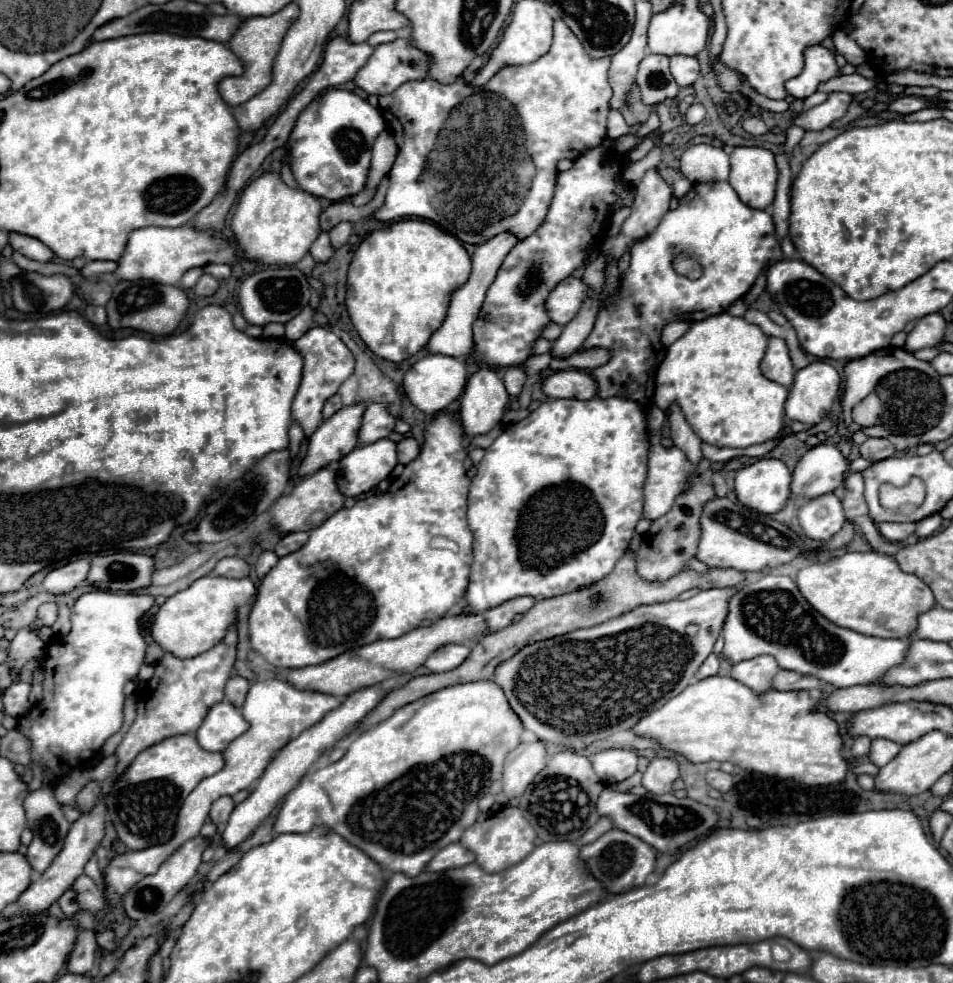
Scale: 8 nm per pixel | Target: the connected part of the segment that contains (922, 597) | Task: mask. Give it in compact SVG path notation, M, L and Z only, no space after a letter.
M876 551L844 553L826 563L810 563L798 571L796 585L802 597L830 623L874 637L910 637L914 615L934 603L926 583L916 575L900 571L894 559Z

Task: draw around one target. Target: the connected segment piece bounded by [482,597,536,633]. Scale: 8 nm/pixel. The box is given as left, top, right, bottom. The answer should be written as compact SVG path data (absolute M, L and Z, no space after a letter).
M518 597L518 599L510 599L510 601L504 601L502 605L494 607L494 609L488 609L482 613L482 617L486 619L488 623L488 633L494 633L494 631L500 631L504 629L506 625L512 623L514 615L516 613L526 613L536 601L532 597Z

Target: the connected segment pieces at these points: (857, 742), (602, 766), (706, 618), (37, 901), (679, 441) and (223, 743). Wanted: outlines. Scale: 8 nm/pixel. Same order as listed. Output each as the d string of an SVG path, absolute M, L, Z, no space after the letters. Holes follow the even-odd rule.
M866 737L854 739L854 745L852 745L852 755L854 757L866 757L868 751L870 751L870 739L866 739Z
M606 749L590 757L592 767L602 783L620 783L636 773L638 755L630 749Z
M734 589L698 591L686 601L672 599L666 603L640 605L600 625L536 641L502 661L496 667L492 681L502 687L510 709L518 715L524 729L536 733L542 741L582 751L598 739L634 727L642 715L658 709L690 683L692 675L712 653L714 641L722 631L722 619L726 619L726 603L730 595L734 595ZM688 625L698 627L694 637L686 633Z
M98 805L98 811L90 811L90 815L82 815L72 825L72 829L66 835L64 847L54 857L52 865L42 875L38 875L36 881L32 881L32 885L20 895L18 905L20 905L20 909L24 913L40 913L40 911L48 909L66 889L70 889L70 883L74 883L74 879L84 873L86 861L92 857L92 853L96 851L100 839L104 837L104 811L106 811L106 807L104 805Z
M672 403L666 411L668 415L668 425L670 425L670 439L674 441L674 445L682 451L686 451L688 459L692 463L698 463L702 459L702 441L700 437L692 431L692 427L686 423L684 413L680 411L680 407L676 403Z
M220 701L208 711L202 727L196 731L196 739L206 751L224 751L228 743L240 737L246 729L248 723L240 709L236 709L232 703Z

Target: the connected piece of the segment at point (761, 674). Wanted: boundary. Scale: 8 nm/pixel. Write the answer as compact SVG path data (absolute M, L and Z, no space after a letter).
M760 655L760 657L754 657L750 661L742 661L742 663L736 663L730 671L730 675L744 683L746 687L750 687L754 693L762 695L762 693L768 693L772 689L772 679L774 675L780 671L780 665L774 657L770 655Z

